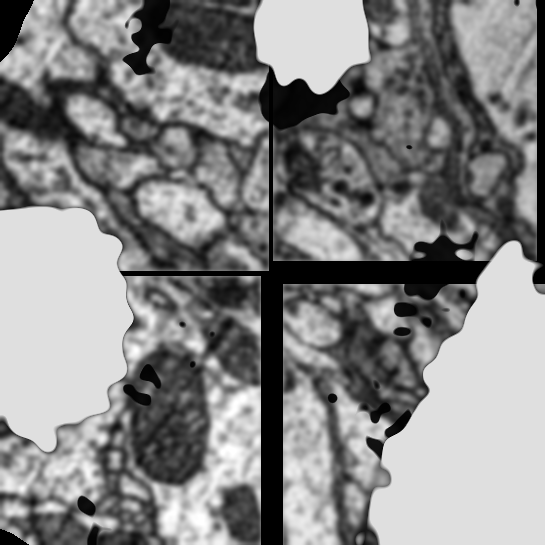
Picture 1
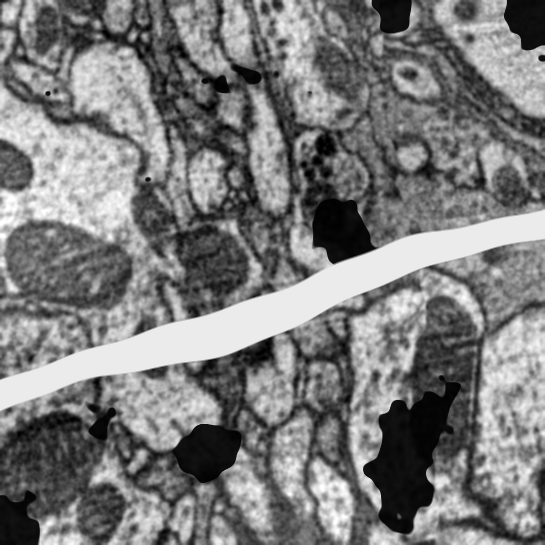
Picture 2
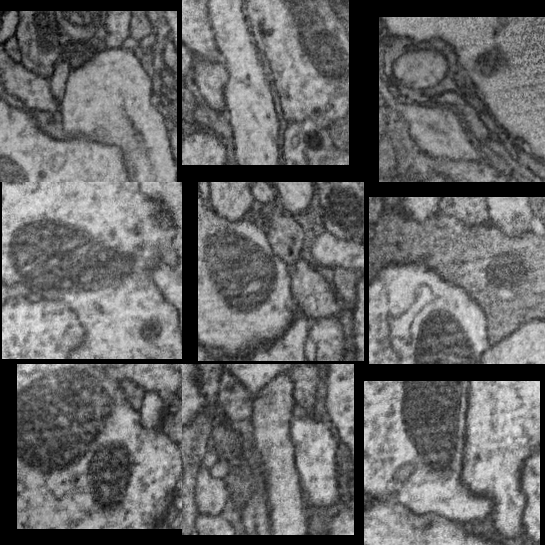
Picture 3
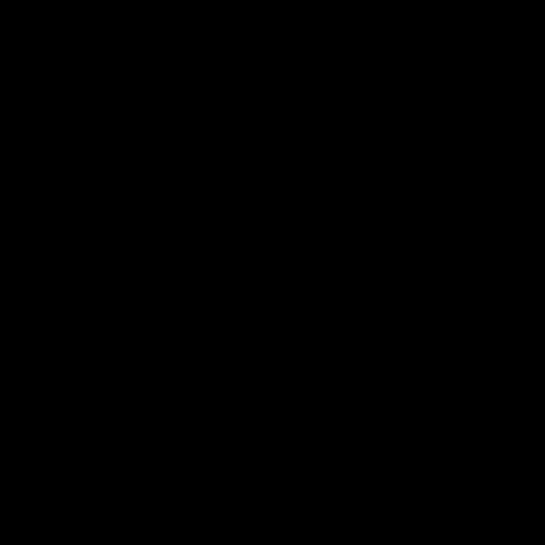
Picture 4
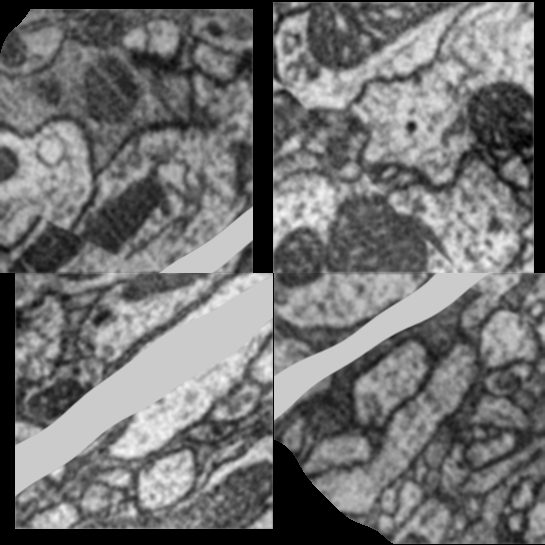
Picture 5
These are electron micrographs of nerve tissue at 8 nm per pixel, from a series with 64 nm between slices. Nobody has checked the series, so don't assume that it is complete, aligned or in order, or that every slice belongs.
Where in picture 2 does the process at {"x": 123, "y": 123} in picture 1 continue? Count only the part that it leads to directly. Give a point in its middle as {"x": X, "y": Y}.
{"x": 328, "y": 438}

